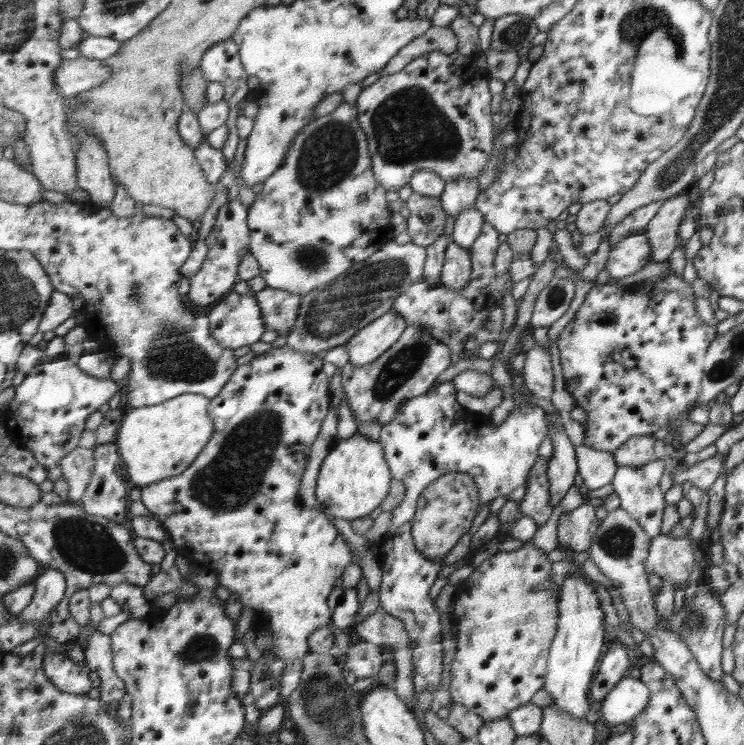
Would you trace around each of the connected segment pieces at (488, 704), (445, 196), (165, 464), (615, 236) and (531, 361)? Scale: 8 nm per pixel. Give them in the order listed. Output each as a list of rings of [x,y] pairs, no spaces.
[[[532,541],[524,542],[521,548],[509,552],[498,552],[495,555],[484,560],[478,568],[474,569],[471,577],[459,583],[456,588],[454,601],[454,619],[456,619],[456,652],[450,668],[450,698],[451,702],[460,704],[468,708],[471,712],[478,714],[484,720],[494,720],[506,718],[516,708],[523,707],[524,704],[530,703],[530,699],[538,690],[543,688],[547,676],[547,660],[550,658],[552,638],[555,638],[556,620],[559,620],[558,610],[556,610],[556,594],[552,590],[552,564],[548,562],[548,556],[544,551],[536,547]]]
[[[458,178],[452,182],[445,182],[439,199],[444,212],[456,219],[464,208],[474,207],[478,194],[480,190],[476,178]]]
[[[186,393],[152,406],[126,409],[117,439],[119,456],[126,463],[128,476],[134,484],[148,486],[159,480],[183,475],[191,467],[212,437],[213,423],[208,416],[210,398]]]
[[[654,201],[646,204],[646,206],[642,206],[642,208],[638,208],[638,210],[634,210],[632,214],[628,214],[628,216],[622,218],[622,222],[619,222],[619,224],[608,233],[606,239],[609,240],[610,246],[614,247],[618,241],[628,236],[643,233],[661,206],[661,201]]]
[[[535,346],[526,352],[526,364],[524,364],[522,378],[526,388],[538,398],[550,399],[554,392],[554,374],[550,354],[539,346]]]

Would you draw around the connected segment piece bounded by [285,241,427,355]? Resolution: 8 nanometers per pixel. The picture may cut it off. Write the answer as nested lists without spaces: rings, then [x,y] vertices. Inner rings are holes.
[[[388,241],[388,244],[384,244],[374,255],[368,256],[368,259],[360,263],[355,263],[347,272],[336,278],[336,282],[301,295],[298,318],[294,328],[287,334],[285,346],[296,349],[298,352],[312,352],[316,355],[321,350],[330,350],[344,345],[360,329],[390,311],[394,300],[404,293],[407,287],[422,279],[426,258],[425,246],[414,244],[414,242],[398,244],[396,241]]]

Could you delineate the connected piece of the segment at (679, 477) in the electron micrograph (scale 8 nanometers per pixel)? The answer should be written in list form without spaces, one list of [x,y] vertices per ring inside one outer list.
[[[719,453],[708,460],[696,462],[692,466],[685,465],[680,460],[680,464],[675,466],[676,475],[673,477],[673,482],[676,485],[682,482],[692,482],[702,491],[709,491],[718,478],[721,467],[722,456]]]

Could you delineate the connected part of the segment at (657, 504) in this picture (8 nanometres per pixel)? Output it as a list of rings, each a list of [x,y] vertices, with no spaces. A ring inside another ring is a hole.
[[[661,459],[648,462],[640,468],[618,467],[614,479],[611,480],[614,494],[619,499],[619,508],[636,517],[644,531],[648,532],[652,538],[660,534],[665,513],[664,508],[667,508],[666,502],[664,502],[664,494],[660,492],[660,486],[658,486],[660,476],[664,474],[664,464],[666,464],[666,460]]]

